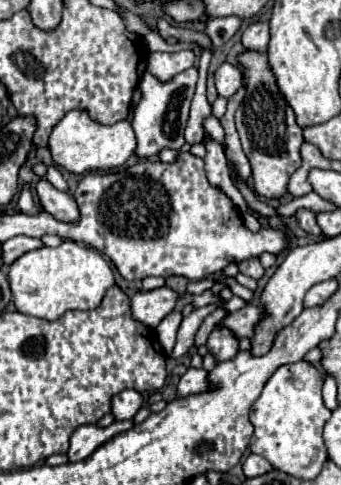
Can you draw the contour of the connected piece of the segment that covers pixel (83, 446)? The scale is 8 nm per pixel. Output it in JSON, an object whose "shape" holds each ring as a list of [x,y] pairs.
{"shape":[[[116,421],[110,427],[98,427],[98,425],[82,425],[74,431],[70,437],[70,449],[68,449],[68,459],[70,461],[82,461],[90,457],[100,445],[112,441],[118,433],[132,429],[132,421]]]}

